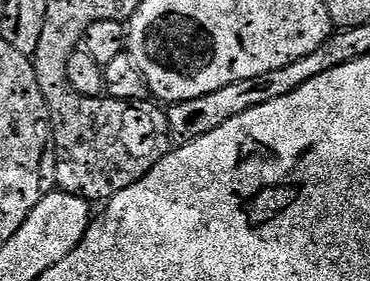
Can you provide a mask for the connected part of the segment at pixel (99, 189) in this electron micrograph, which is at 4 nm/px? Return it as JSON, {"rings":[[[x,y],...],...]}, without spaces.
{"rings":[[[32,60],[34,68],[46,72],[46,87],[42,90],[50,106],[52,124],[52,152],[58,155],[54,172],[61,191],[82,196],[91,202],[108,202],[120,190],[128,190],[157,168],[172,151],[172,129],[165,107],[146,100],[120,100],[105,95],[86,96],[66,84],[50,84],[54,76],[62,76],[62,60]]]}

